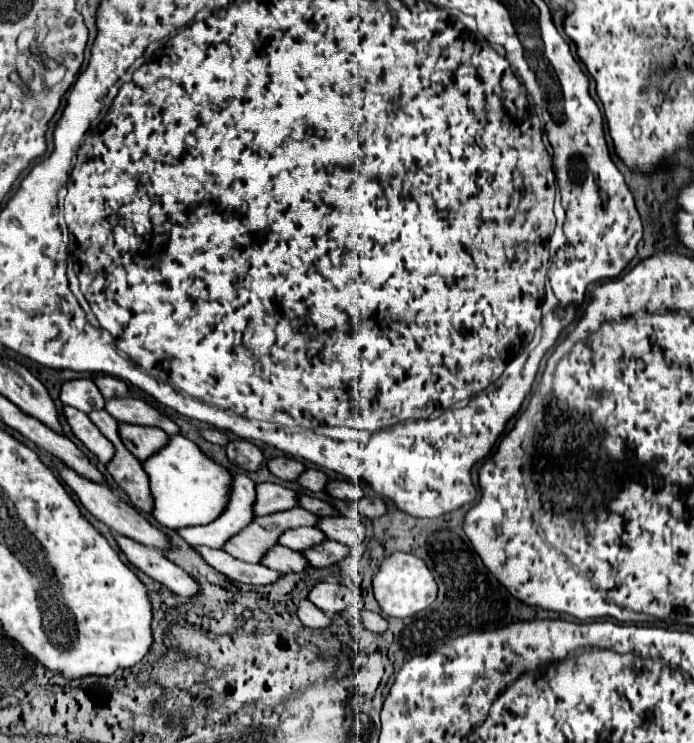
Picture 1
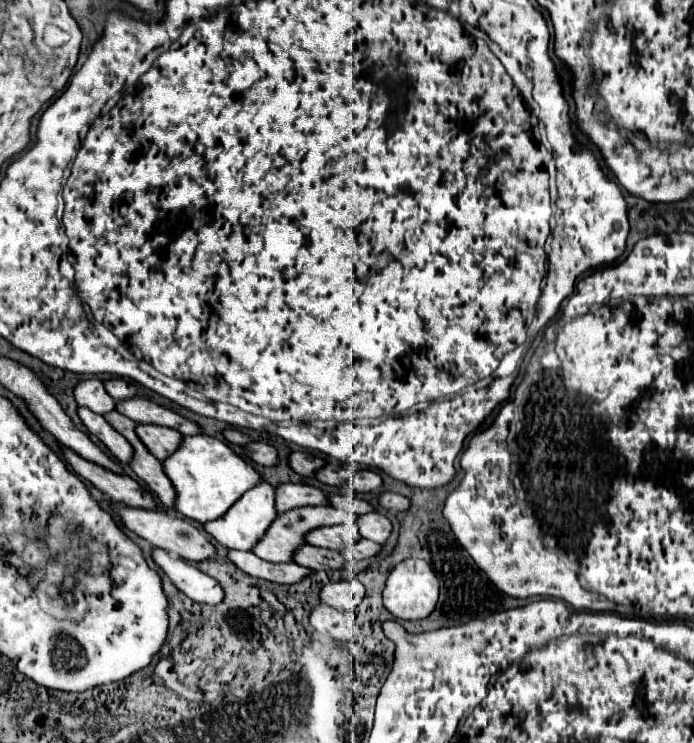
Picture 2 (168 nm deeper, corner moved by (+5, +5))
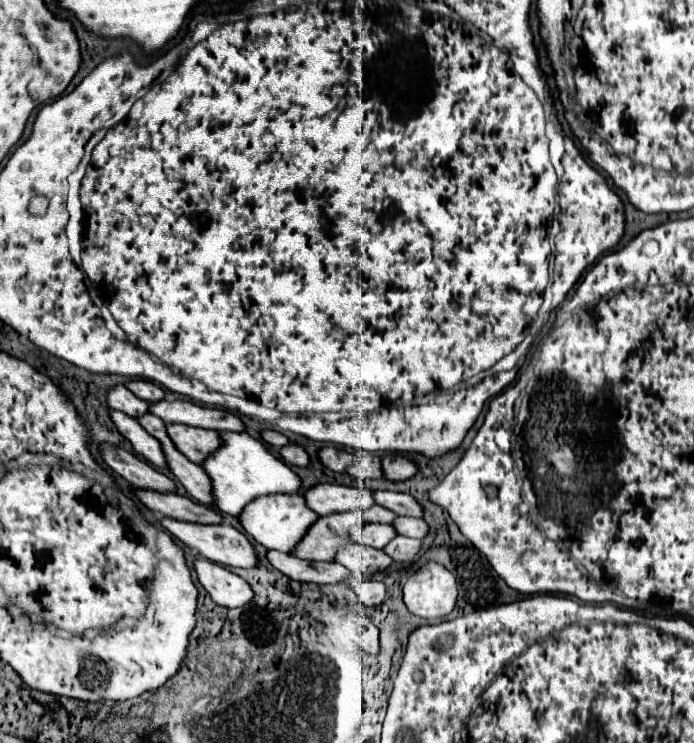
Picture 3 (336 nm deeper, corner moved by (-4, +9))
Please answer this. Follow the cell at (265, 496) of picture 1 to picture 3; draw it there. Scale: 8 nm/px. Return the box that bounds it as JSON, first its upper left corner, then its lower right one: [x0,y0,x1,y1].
[305,485,373,515]

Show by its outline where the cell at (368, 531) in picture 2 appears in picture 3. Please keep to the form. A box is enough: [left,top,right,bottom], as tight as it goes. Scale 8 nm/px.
[393,517,429,539]

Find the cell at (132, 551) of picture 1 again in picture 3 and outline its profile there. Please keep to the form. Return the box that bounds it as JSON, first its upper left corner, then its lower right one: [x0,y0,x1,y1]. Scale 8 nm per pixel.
[195,559,255,607]

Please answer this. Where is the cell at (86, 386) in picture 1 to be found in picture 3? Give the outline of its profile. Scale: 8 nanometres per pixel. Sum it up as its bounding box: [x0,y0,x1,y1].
[107,385,149,417]

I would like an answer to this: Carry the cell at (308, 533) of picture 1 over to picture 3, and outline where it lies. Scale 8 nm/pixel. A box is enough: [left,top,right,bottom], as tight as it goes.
[353,523,399,549]

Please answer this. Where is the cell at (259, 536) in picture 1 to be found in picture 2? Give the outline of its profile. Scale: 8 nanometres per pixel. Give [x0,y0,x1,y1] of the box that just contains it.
[252,505,356,563]

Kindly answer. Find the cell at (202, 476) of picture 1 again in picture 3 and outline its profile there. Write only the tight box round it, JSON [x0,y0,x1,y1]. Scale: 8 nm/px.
[205,433,301,515]

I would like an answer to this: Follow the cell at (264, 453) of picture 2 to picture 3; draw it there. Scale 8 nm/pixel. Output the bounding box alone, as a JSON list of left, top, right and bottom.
[281,445,309,467]

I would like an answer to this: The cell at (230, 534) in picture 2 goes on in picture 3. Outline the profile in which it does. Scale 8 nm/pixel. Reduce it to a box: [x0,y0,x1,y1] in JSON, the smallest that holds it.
[239,493,319,553]

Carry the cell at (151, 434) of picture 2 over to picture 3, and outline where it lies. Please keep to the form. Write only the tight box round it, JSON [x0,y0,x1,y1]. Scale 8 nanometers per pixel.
[169,425,221,463]

